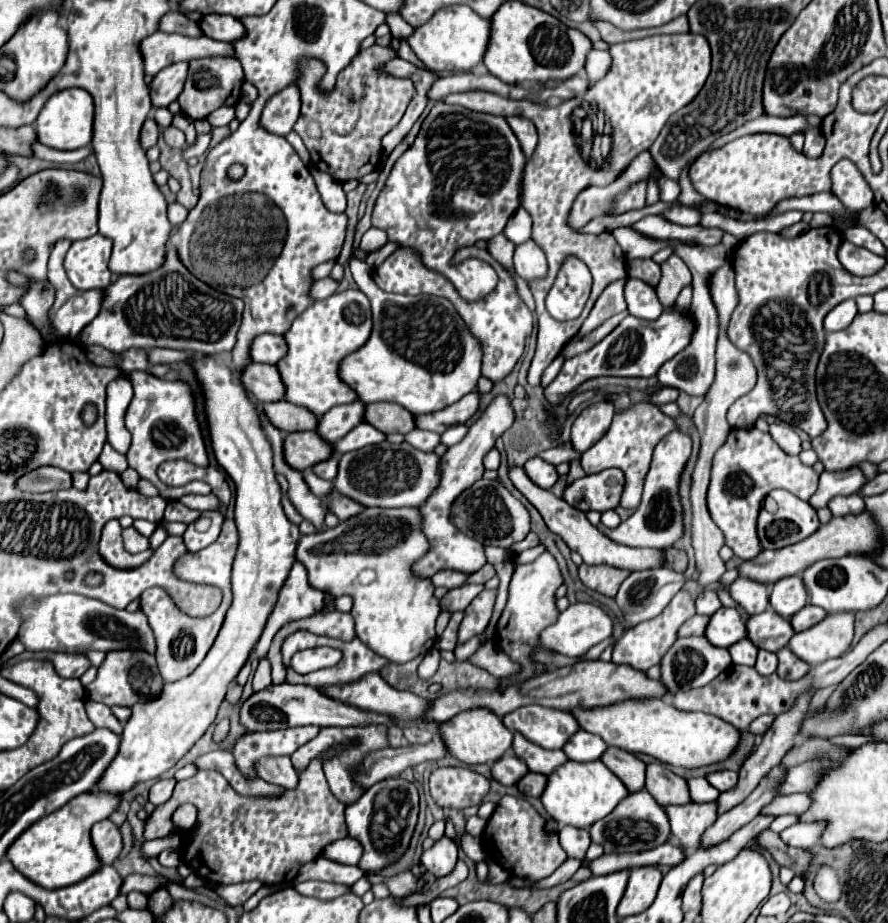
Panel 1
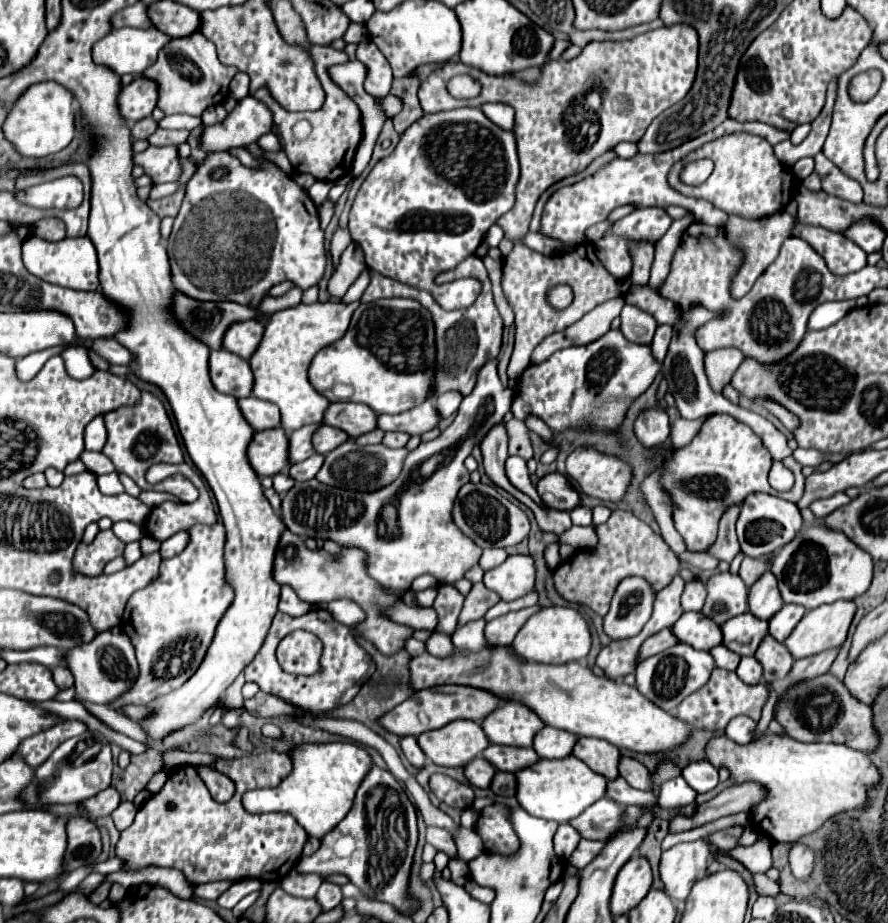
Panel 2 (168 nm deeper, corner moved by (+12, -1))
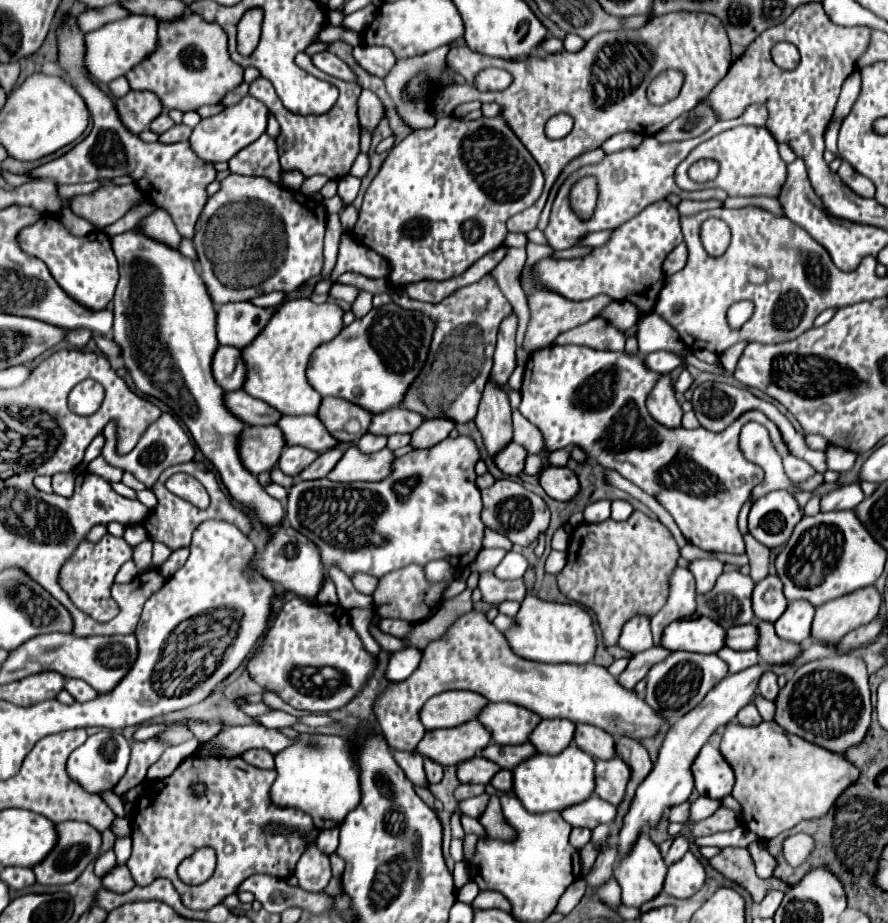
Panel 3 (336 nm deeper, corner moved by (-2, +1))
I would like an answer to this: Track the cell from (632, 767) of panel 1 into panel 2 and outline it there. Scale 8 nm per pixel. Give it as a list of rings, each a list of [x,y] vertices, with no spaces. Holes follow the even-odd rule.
[[[582,736],[574,744],[572,756],[580,758],[584,764],[588,764],[594,772],[602,774],[604,778],[616,778],[618,776],[618,758],[620,750],[614,748],[610,742],[600,738]]]

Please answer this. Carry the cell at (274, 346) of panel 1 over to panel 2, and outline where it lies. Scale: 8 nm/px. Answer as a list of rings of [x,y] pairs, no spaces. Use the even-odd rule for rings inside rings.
[[[256,318],[240,320],[228,326],[222,338],[222,346],[232,354],[248,358],[262,340],[262,334],[264,334],[264,324],[260,320]]]

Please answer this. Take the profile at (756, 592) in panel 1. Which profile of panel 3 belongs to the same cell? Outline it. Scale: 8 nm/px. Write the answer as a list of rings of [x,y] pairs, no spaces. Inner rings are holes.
[[[738,570],[724,572],[708,594],[696,596],[696,612],[716,620],[724,628],[748,624],[754,620],[752,590],[754,580],[750,576],[744,576]]]

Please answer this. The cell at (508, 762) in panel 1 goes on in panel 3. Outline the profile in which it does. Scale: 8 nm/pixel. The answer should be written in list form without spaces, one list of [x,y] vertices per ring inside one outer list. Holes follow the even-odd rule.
[[[474,756],[472,760],[466,760],[458,766],[458,780],[464,784],[490,784],[498,770],[498,764],[486,760],[484,756]]]

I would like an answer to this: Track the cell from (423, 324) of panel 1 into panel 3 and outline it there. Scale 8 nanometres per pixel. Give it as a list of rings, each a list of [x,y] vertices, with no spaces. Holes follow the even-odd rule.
[[[394,302],[384,304],[380,308],[372,308],[366,316],[346,326],[334,340],[318,346],[312,352],[308,364],[308,382],[322,396],[344,398],[352,404],[366,408],[372,414],[386,412],[388,408],[400,406],[400,400],[404,400],[404,392],[408,392],[408,386],[416,380],[420,368],[424,368],[424,360],[428,358],[428,348],[432,342],[434,328],[436,324],[430,316],[416,310],[406,310]]]

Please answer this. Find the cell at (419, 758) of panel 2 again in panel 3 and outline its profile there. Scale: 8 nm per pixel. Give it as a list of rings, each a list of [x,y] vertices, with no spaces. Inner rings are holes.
[[[424,758],[424,770],[426,770],[426,776],[428,776],[430,784],[436,784],[436,782],[442,780],[442,764],[436,764],[434,760]]]

